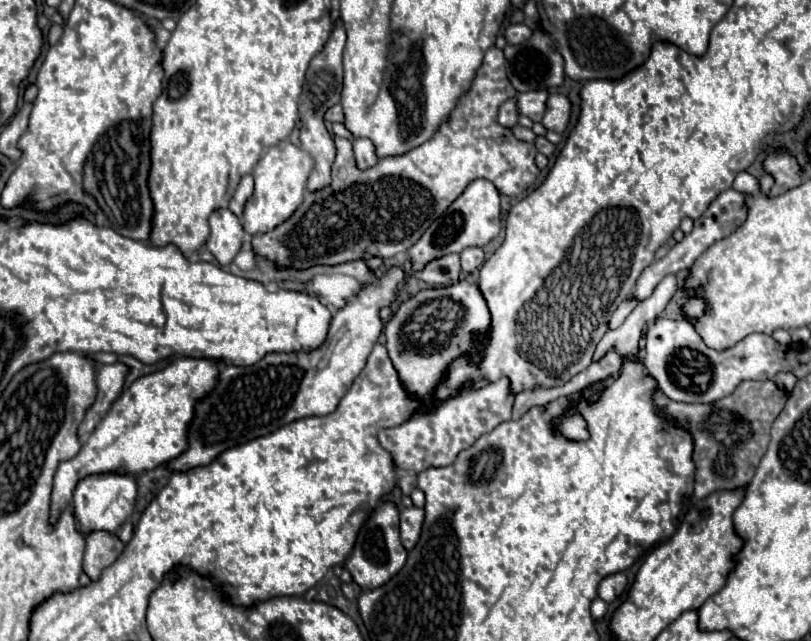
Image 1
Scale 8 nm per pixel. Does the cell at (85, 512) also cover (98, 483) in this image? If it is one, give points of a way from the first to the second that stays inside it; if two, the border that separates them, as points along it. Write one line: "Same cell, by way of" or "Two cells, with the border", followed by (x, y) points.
Same cell, by way of (97, 504)

